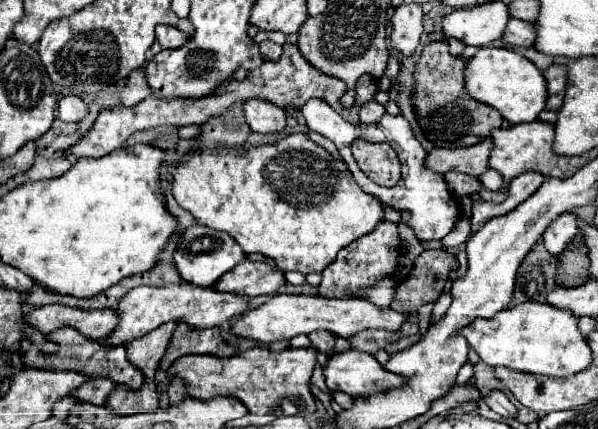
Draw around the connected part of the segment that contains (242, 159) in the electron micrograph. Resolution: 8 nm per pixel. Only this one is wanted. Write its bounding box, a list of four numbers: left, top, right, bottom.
[171,133,383,275]

